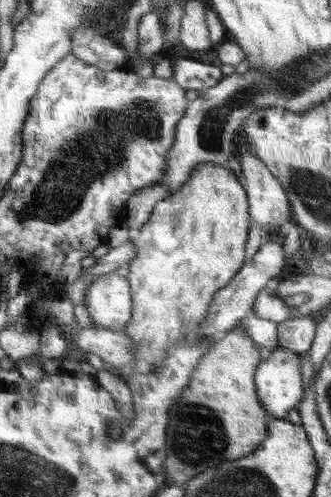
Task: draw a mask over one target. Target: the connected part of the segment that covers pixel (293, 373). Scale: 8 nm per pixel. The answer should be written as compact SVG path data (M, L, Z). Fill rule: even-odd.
M285 348L274 351L267 361L259 363L254 378L255 393L257 393L257 398L262 403L261 407L265 409L265 413L270 419L287 419L288 412L296 408L302 400L304 390L301 386L302 375L300 368L300 355Z

